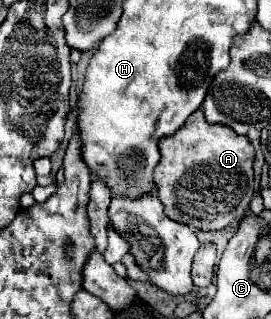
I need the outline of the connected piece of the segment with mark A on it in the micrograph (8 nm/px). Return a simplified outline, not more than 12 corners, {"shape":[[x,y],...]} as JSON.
{"shape":[[199,108],[159,140],[165,214],[195,232],[241,220],[247,136]]}

